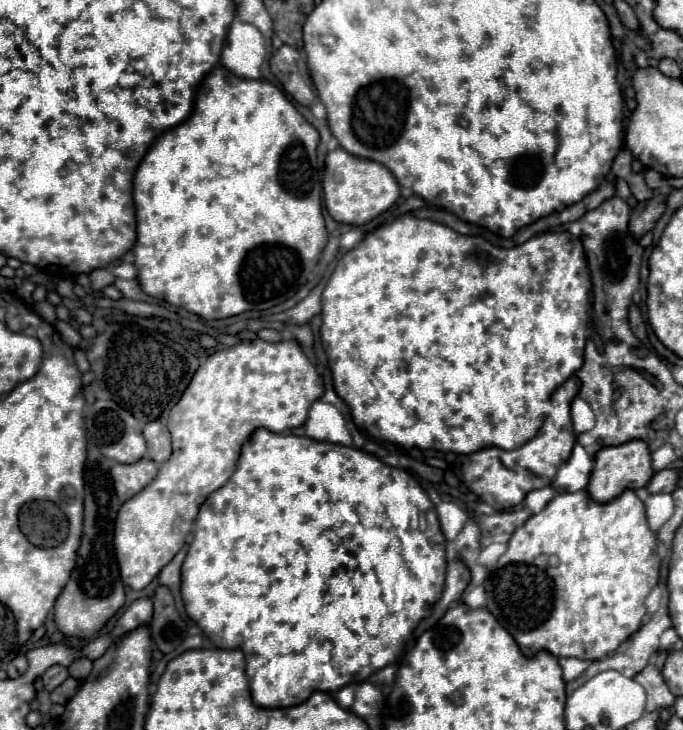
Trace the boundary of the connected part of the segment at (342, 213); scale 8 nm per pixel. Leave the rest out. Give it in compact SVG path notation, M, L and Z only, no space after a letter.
M337 147L325 157L323 193L325 193L325 207L337 223L365 225L377 215L385 213L399 199L399 183L381 163L353 157L341 147Z

